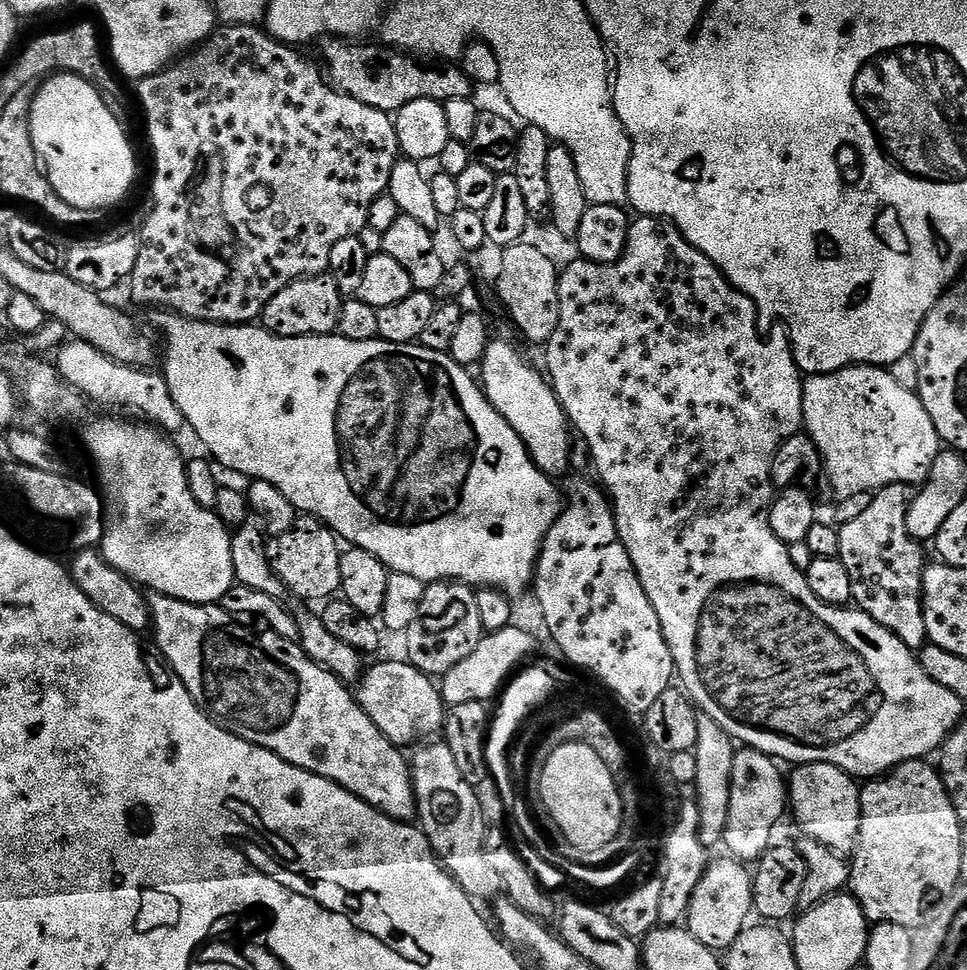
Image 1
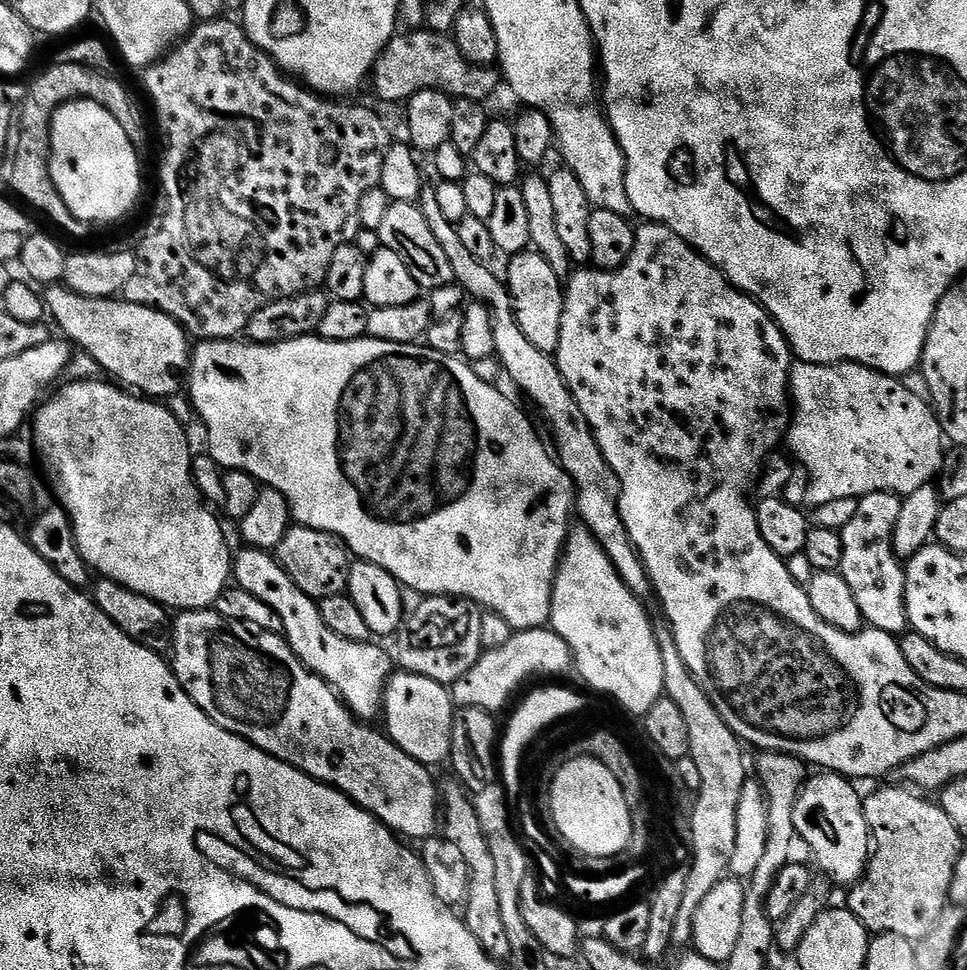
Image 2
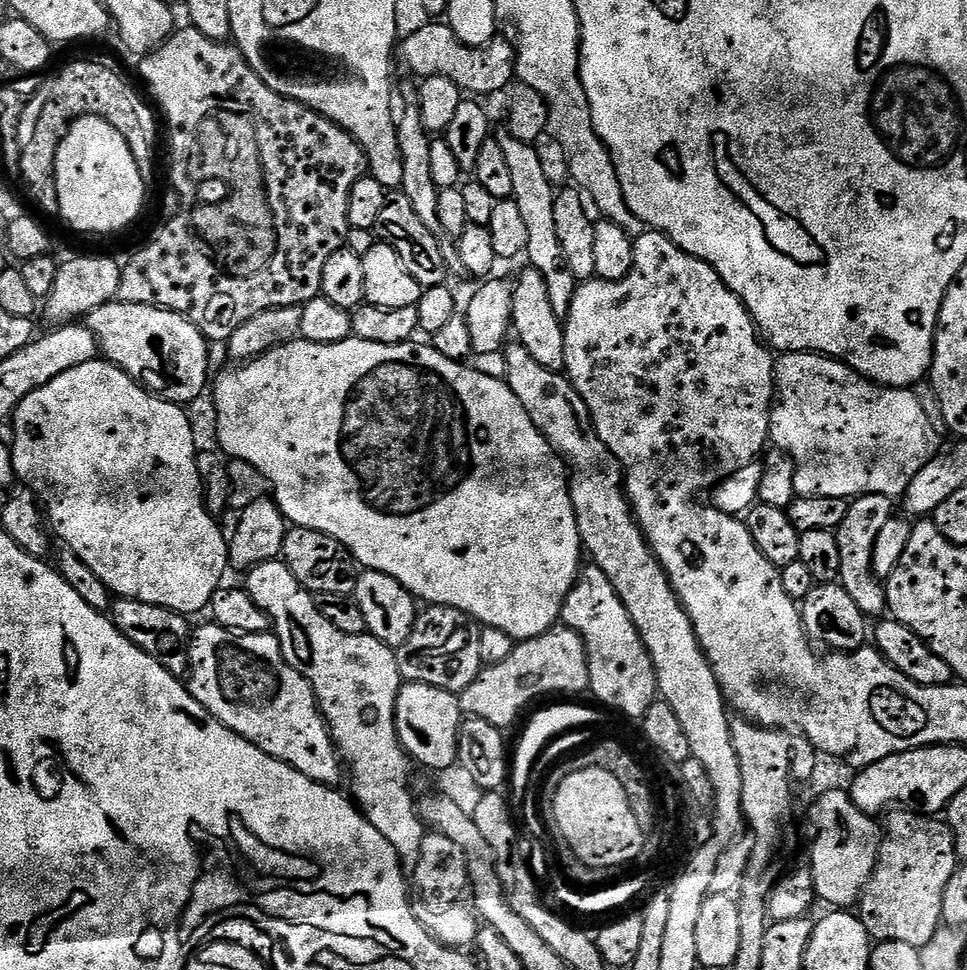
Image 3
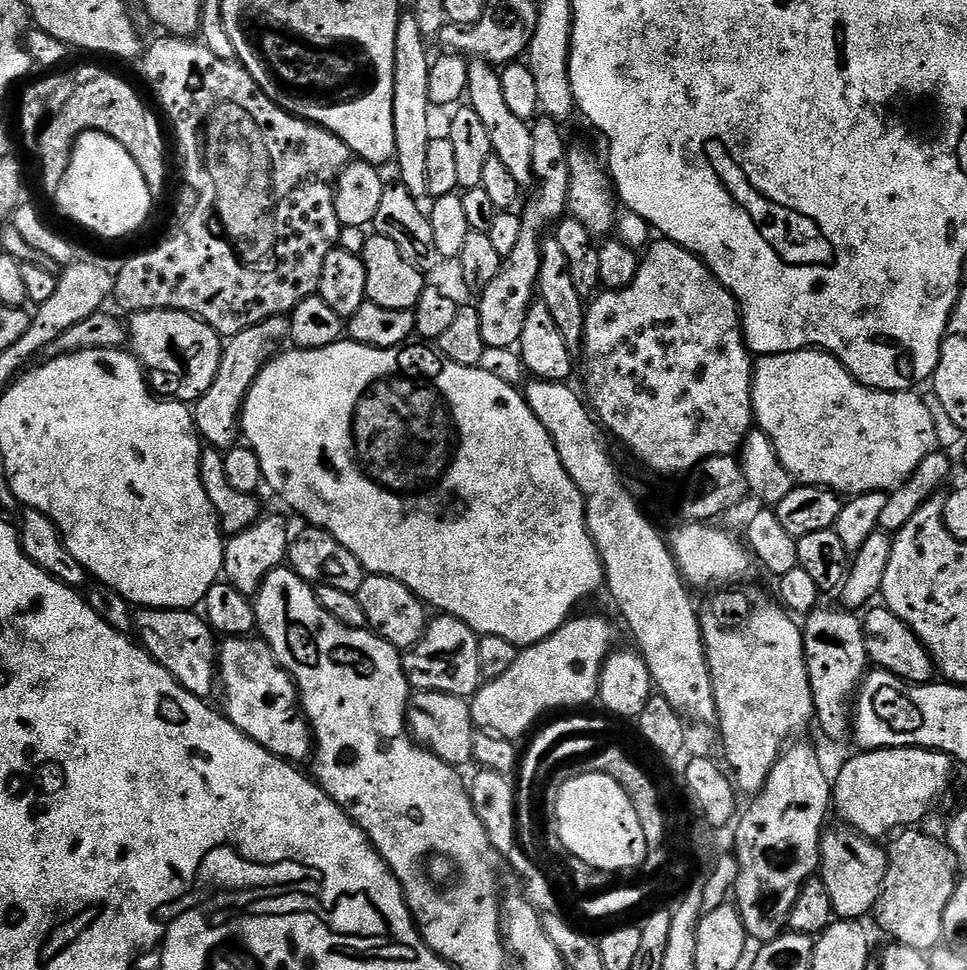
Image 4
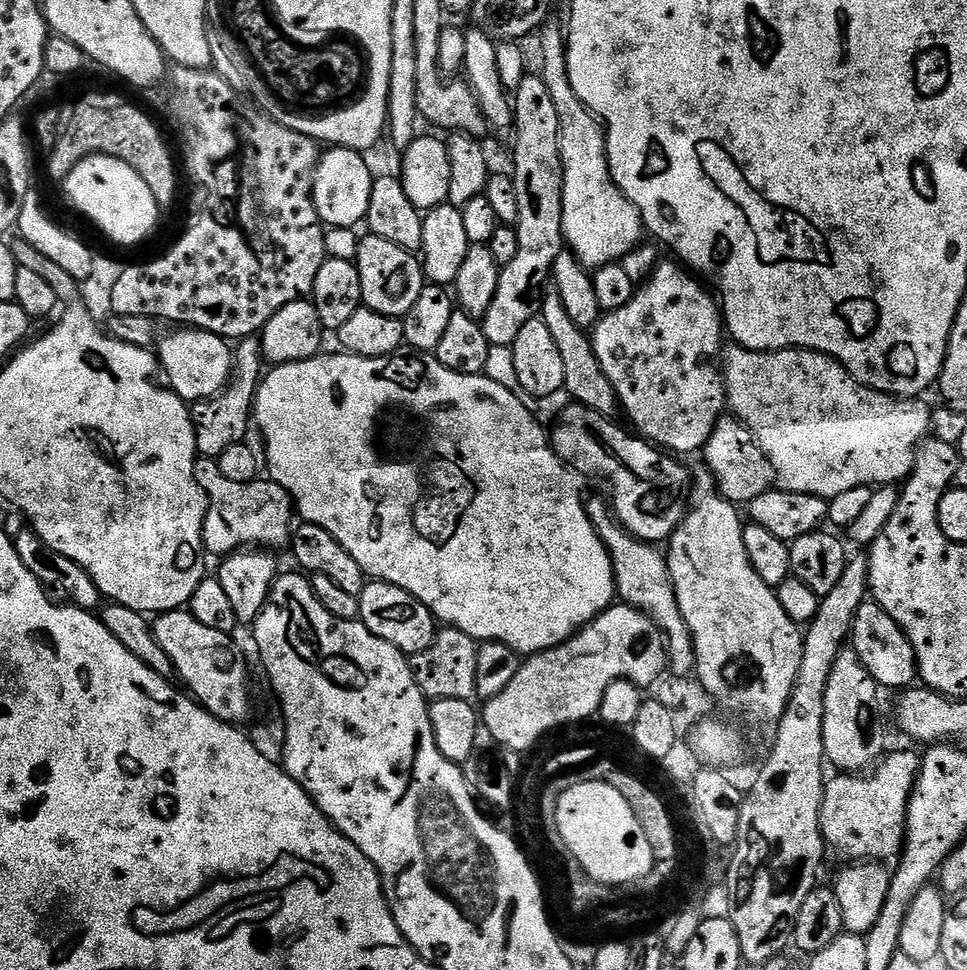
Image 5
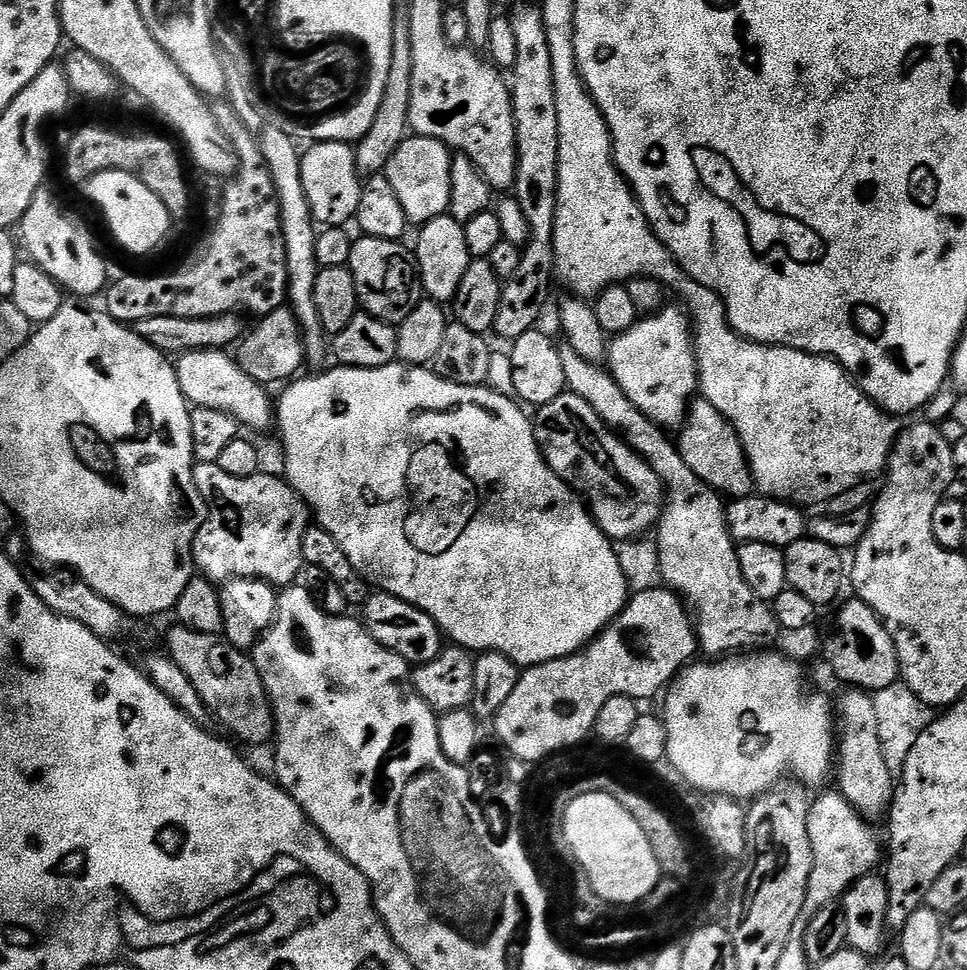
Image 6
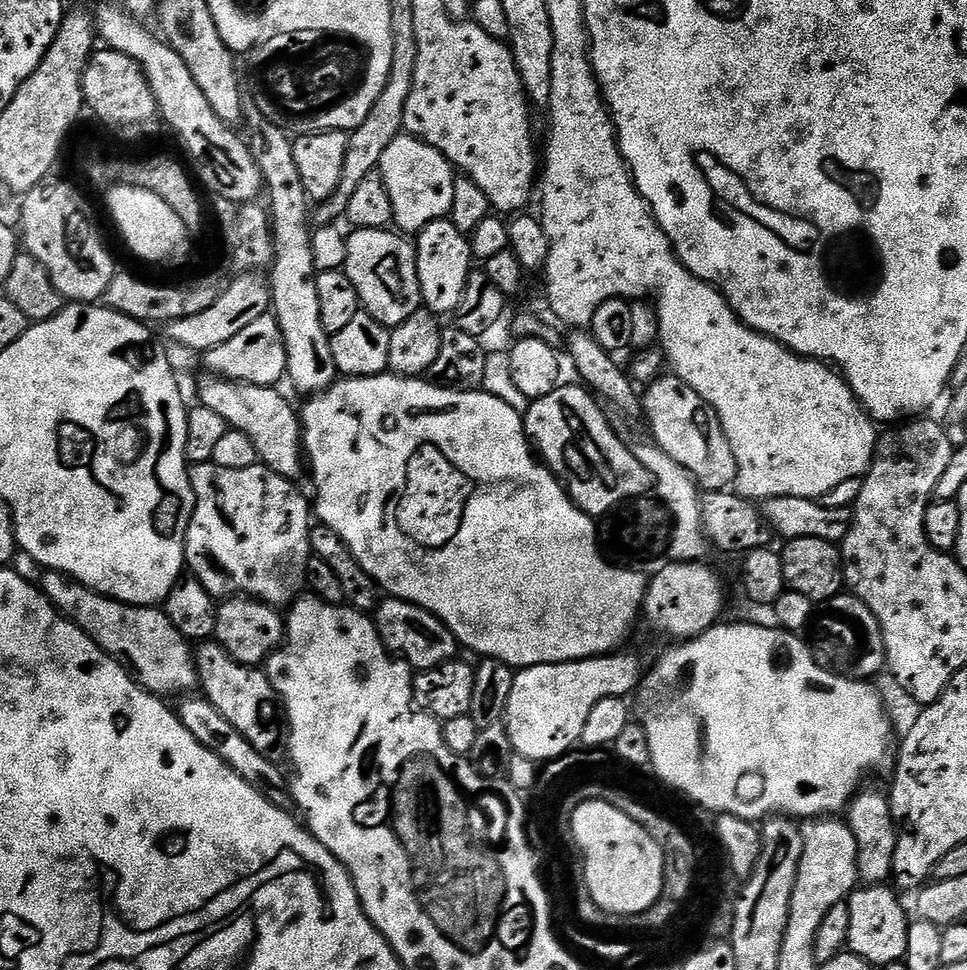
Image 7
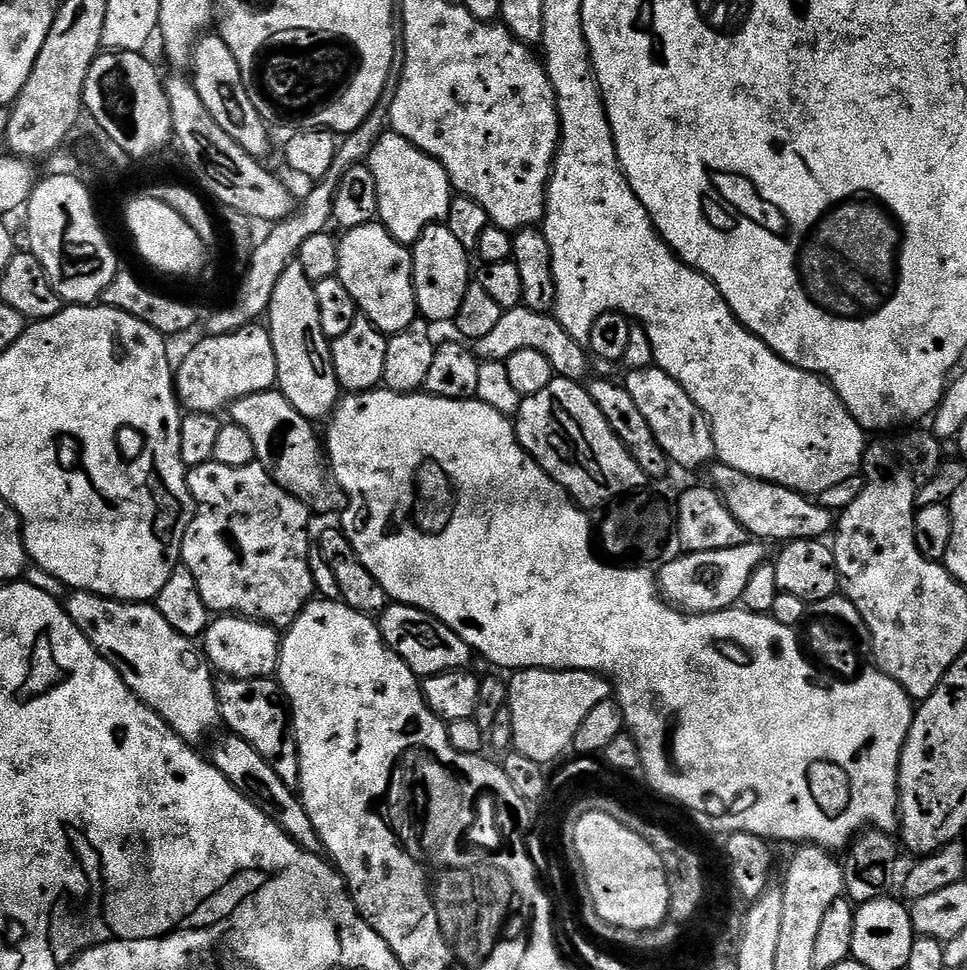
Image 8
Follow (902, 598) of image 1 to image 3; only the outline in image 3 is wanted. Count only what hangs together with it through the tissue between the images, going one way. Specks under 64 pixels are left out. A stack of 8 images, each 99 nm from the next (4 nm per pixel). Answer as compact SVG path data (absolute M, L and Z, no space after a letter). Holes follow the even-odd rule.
M870 494L857 496L846 510L846 518L834 529L838 538L838 550L842 557L842 570L839 583L843 584L846 594L854 598L858 610L862 610L865 618L880 618L885 615L888 607L888 594L881 577L872 569L874 562L874 542L878 542L878 534L886 526L886 522L894 519L892 512L893 497Z

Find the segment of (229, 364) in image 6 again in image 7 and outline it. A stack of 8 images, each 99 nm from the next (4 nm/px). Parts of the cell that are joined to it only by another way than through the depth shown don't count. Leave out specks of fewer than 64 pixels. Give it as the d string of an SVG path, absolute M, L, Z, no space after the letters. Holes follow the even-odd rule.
M207 378L200 384L199 403L205 408L214 410L226 418L229 429L246 434L254 442L254 450L259 463L265 464L287 480L295 481L300 471L305 471L306 464L302 459L302 420L288 400L279 391L279 387L254 386L240 384L236 380Z

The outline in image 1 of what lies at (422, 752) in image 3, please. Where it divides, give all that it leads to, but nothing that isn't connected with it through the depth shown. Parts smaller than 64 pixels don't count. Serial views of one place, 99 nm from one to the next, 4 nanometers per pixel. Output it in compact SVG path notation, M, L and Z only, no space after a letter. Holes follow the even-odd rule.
M384 660L369 672L367 669L358 681L360 689L355 689L354 695L360 709L378 730L382 730L382 734L386 734L388 741L397 746L415 745L425 738L435 737L432 735L443 729L446 705L433 677L425 676L412 664L400 660Z

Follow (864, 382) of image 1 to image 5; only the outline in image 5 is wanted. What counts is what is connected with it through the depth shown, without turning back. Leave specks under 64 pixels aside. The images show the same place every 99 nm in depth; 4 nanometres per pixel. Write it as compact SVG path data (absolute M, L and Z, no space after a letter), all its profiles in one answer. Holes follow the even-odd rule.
M732 346L732 349L727 352L728 349L722 356L722 375L727 407L731 415L741 420L752 431L756 444L770 462L774 484L779 491L810 494L830 501L838 494L843 494L845 490L896 486L908 479L916 461L916 449L920 447L921 440L929 435L928 427L932 424L932 412L923 404L923 399L888 396L884 392L867 388L864 384L857 384L853 376L837 360L824 355L823 352L809 352L807 348L784 348L781 352L751 352L748 348Z

